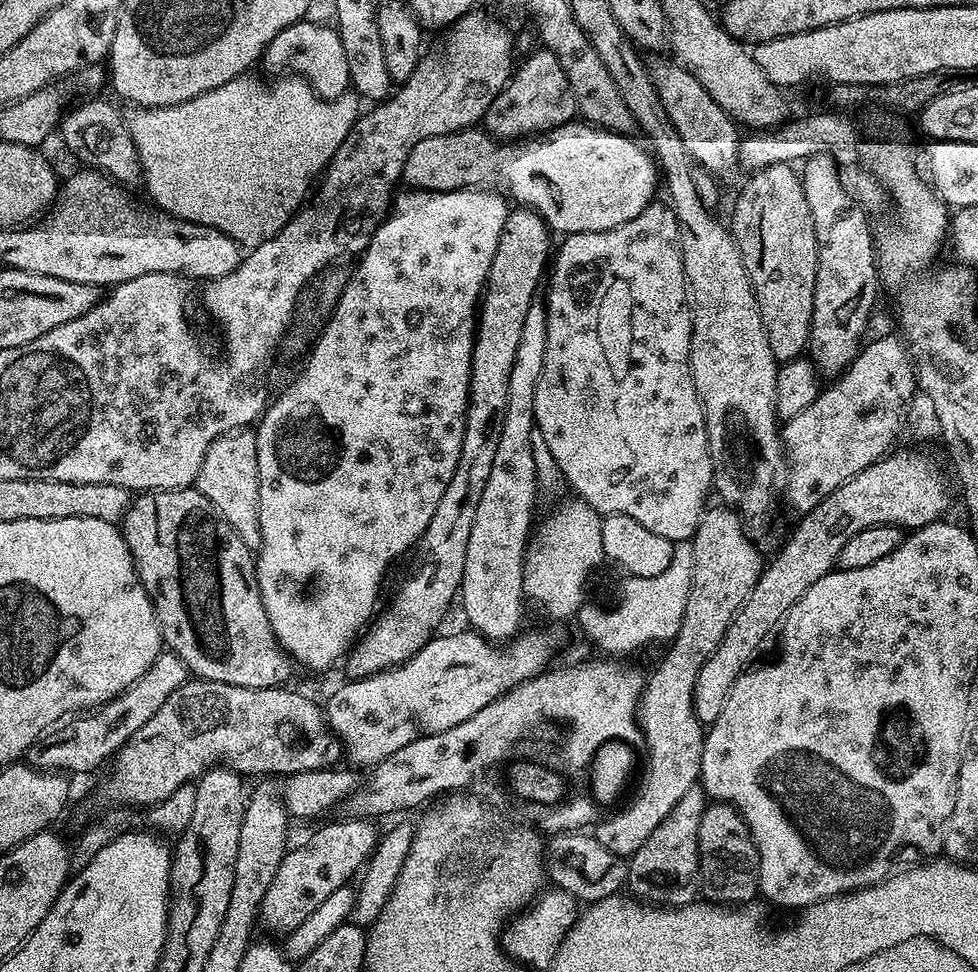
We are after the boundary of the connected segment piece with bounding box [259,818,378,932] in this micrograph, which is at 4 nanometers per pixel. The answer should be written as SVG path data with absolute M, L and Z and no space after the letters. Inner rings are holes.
M345 818L333 824L324 824L305 844L300 844L285 852L278 866L278 874L274 874L274 882L270 882L270 890L266 890L266 898L262 898L259 923L264 924L272 932L292 932L299 924L304 924L316 911L327 905L330 894L342 885L349 883L352 875L359 873L371 859L378 843L375 823L364 818Z

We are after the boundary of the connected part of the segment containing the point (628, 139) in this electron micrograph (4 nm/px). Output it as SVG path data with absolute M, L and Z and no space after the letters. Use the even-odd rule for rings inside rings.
M587 122L576 123L560 124L523 142L497 142L487 131L476 126L464 128L460 132L438 134L434 138L422 138L422 142L418 142L406 158L403 183L408 183L405 185L409 189L422 192L495 186L513 201L516 199L517 205L539 214L556 234L605 232L630 222L630 218L638 218L638 214L642 214L642 210L646 210L657 199L658 164L653 153L632 140L636 138L631 135L601 130Z

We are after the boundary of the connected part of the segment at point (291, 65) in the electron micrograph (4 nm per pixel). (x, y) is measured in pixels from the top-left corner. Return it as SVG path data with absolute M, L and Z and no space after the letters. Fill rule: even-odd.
M305 18L298 24L286 26L282 34L278 34L264 49L262 65L269 72L269 77L281 75L283 68L289 68L289 73L303 78L311 84L313 90L326 100L334 100L349 91L348 63L346 50L342 50L340 33L335 27L327 28L324 24L311 24L311 19Z

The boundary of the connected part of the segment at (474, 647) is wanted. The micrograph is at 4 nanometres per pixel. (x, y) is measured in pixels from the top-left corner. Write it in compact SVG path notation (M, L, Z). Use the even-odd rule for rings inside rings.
M475 630L467 631L456 632L453 636L437 635L404 664L398 665L397 668L387 668L385 672L375 672L373 676L349 679L349 684L342 685L329 698L328 708L326 704L328 726L340 739L343 755L347 759L349 756L356 764L375 766L415 739L450 730L452 726L473 717L478 710L482 710L488 703L494 702L512 689L508 684L466 684L466 668L500 668L486 656L486 652L500 654L500 646L485 639Z

